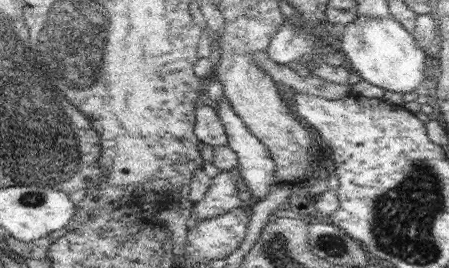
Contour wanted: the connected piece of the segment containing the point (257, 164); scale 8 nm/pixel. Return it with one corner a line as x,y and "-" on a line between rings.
226,96
222,97
222,101
218,104
218,111
222,124
225,128
225,134
227,135
228,146
237,154
240,170
240,180
248,186
248,191
252,196
252,203
264,199
264,197
275,188
274,174
275,174
275,162
270,156
266,145
262,143
256,136
253,136
246,128
246,124
242,122
240,116
236,114
236,111

